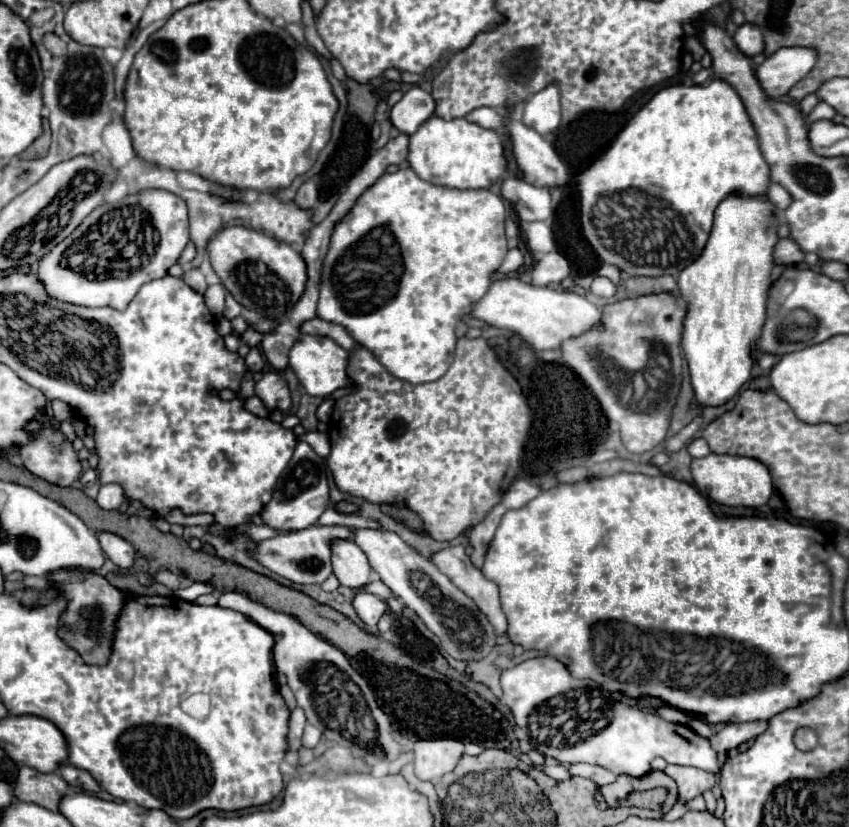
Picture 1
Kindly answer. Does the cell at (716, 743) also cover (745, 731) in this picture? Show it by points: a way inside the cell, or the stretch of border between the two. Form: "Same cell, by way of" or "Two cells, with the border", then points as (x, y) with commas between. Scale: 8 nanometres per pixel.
Same cell, by way of (733, 737)

